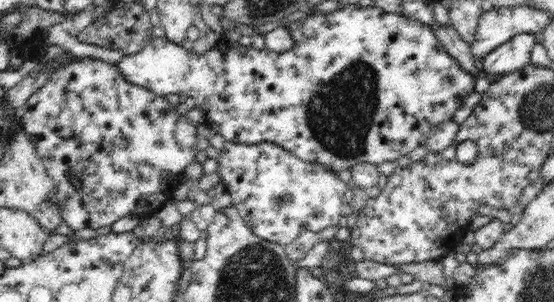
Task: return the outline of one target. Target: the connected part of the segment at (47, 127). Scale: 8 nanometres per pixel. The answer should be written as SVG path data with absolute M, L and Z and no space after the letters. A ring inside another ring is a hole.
M92 57L84 58L82 62L74 62L70 66L57 68L52 72L51 78L33 96L28 98L26 105L19 111L22 123L24 123L25 133L29 136L31 143L36 149L36 154L47 168L50 178L56 182L56 195L59 206L62 210L63 222L66 222L72 230L82 230L82 228L104 228L114 224L116 220L126 216L150 218L164 204L174 201L173 192L180 183L180 178L184 168L194 161L194 156L198 151L195 126L187 122L184 115L179 115L176 106L169 104L166 97L156 95L154 92L140 86L132 86L119 74L115 64L108 64L102 60ZM68 172L74 172L78 180L82 182L79 190L74 190L72 182L68 180Z

